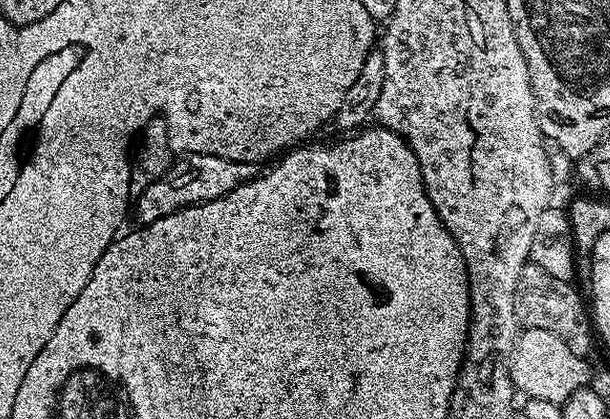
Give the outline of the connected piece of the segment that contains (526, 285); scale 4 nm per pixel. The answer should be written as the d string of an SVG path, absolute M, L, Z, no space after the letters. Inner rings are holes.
M527 265L520 277L516 293L516 320L524 328L542 328L542 332L550 332L558 336L570 352L579 358L588 358L594 342L594 323L590 317L586 298L575 290L575 285L566 280L554 280L554 276L542 272L542 268Z

